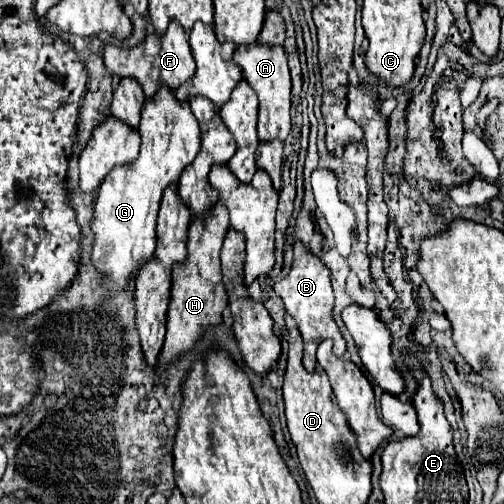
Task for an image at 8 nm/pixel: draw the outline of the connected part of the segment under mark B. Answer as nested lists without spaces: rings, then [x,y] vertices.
[[[295,242],[293,246],[295,250],[295,258],[293,258],[293,266],[291,272],[273,284],[273,290],[281,296],[287,312],[295,318],[297,328],[303,336],[305,342],[305,354],[303,354],[303,366],[307,372],[315,372],[317,368],[317,358],[315,358],[315,350],[319,346],[319,340],[323,338],[331,338],[333,340],[333,352],[337,356],[345,354],[345,340],[333,320],[333,290],[331,290],[331,278],[329,278],[329,268],[325,264],[321,264],[321,260],[317,256],[313,256],[311,252],[307,252],[307,248],[301,242]]]

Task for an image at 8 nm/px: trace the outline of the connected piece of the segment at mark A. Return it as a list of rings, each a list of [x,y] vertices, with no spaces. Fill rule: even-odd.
[[[251,44],[251,48],[235,48],[233,54],[235,64],[241,66],[243,78],[251,84],[259,98],[259,124],[257,136],[261,142],[281,140],[285,142],[291,130],[291,76],[287,68],[287,58],[283,46],[279,48],[263,48],[263,44]]]

